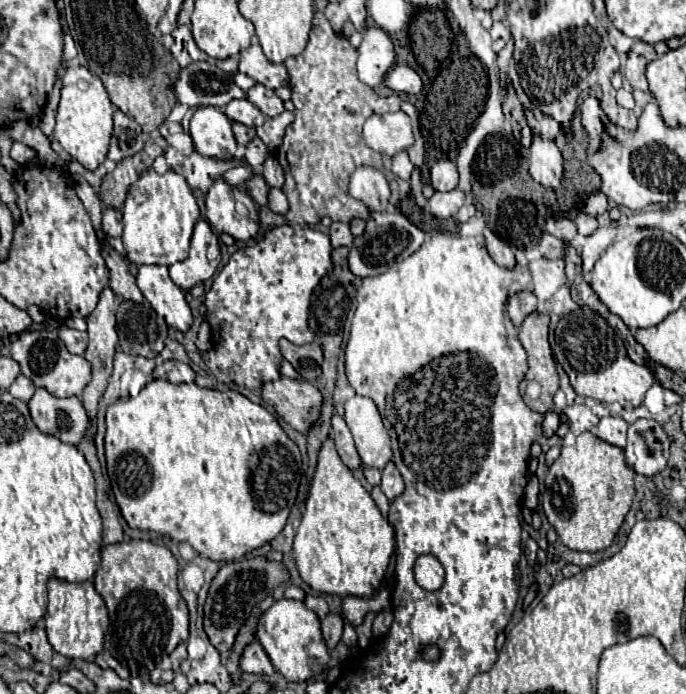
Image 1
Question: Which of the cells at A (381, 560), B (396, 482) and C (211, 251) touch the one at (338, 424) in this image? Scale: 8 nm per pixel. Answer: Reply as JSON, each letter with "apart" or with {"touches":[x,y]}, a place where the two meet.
{"A":{"touches":[339,454]},"B":"apart","C":"apart"}

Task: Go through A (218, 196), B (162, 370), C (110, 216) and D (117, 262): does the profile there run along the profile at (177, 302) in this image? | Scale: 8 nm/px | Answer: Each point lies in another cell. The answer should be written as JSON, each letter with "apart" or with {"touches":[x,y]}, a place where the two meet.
{"A":"apart","B":"apart","C":"apart","D":{"touches":[138,287]}}

